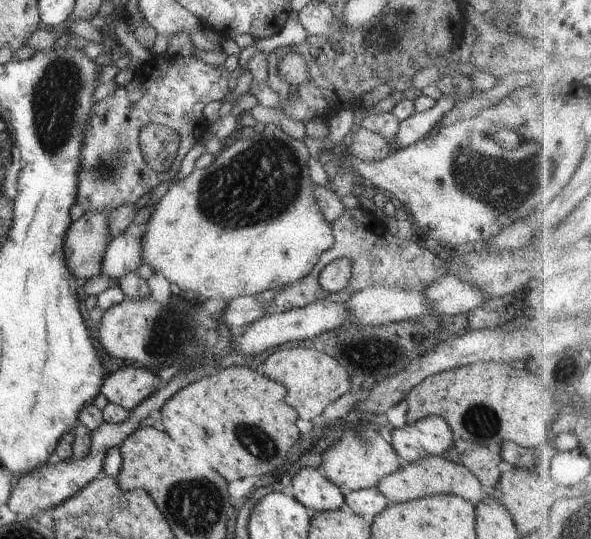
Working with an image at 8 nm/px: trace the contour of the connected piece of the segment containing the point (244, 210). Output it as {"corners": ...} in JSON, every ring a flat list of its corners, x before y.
{"corners":[[267,124,260,134,253,133,238,141,229,142,212,164,204,169,195,168,191,174,177,180,160,201,155,204,145,226,145,233,141,236,143,262,148,264,154,273,160,272,170,282,174,290,182,294,193,290,203,299,222,298,222,300,231,301,236,297,254,297,258,293,264,292,264,290,275,290,277,292,282,287,299,281,312,270,320,255,332,248,335,243,333,228,320,212,313,197,312,190,314,186,312,186,313,182,310,180,310,171,308,171,308,159,310,157,311,154,304,141,289,137,280,127,276,128,276,125,273,124]]}

